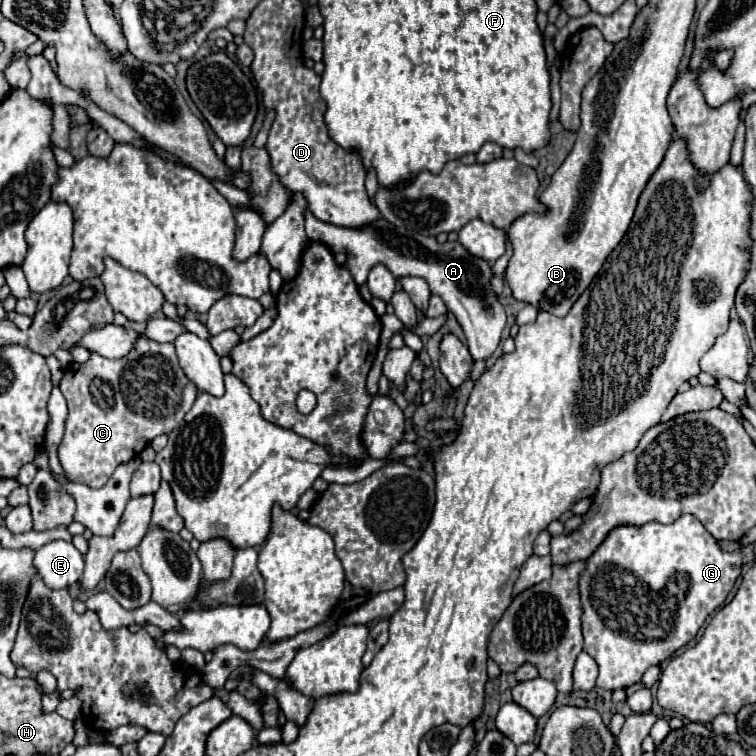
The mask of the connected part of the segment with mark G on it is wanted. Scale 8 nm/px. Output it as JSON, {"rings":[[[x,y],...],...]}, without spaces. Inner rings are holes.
{"rings":[[[690,514],[680,516],[674,524],[668,524],[668,526],[664,526],[660,522],[648,522],[648,524],[642,524],[642,526],[618,526],[618,528],[614,528],[606,536],[602,546],[598,546],[598,550],[586,560],[586,572],[580,578],[580,598],[582,598],[582,606],[584,606],[584,616],[582,616],[584,652],[588,652],[596,660],[596,664],[600,668],[596,686],[604,688],[604,690],[628,688],[628,686],[636,684],[650,666],[662,664],[676,650],[684,648],[698,634],[698,630],[702,628],[706,618],[712,614],[712,610],[716,610],[720,604],[724,604],[724,600],[730,594],[730,590],[734,588],[734,582],[740,576],[740,572],[742,572],[742,554],[740,554],[740,550],[732,552],[732,554],[730,552],[722,552],[720,546],[716,544],[716,540],[712,538],[712,534],[702,526],[702,522],[698,522],[698,518],[694,518]]]}

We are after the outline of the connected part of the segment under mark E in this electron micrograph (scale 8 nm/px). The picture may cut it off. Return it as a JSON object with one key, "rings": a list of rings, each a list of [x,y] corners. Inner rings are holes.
{"rings":[[[50,542],[36,550],[34,566],[46,586],[58,590],[76,584],[84,572],[84,556],[70,542]]]}

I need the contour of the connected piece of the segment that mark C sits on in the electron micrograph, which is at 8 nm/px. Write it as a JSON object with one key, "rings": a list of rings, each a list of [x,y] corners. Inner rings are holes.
{"rings":[[[146,336],[138,338],[134,350],[120,360],[90,356],[84,364],[70,364],[60,382],[60,390],[70,410],[66,420],[66,434],[58,448],[60,464],[66,480],[86,484],[90,488],[102,488],[110,480],[116,466],[136,458],[156,436],[170,434],[198,396],[196,386],[186,378],[178,364],[174,344],[160,344],[148,340]]]}

